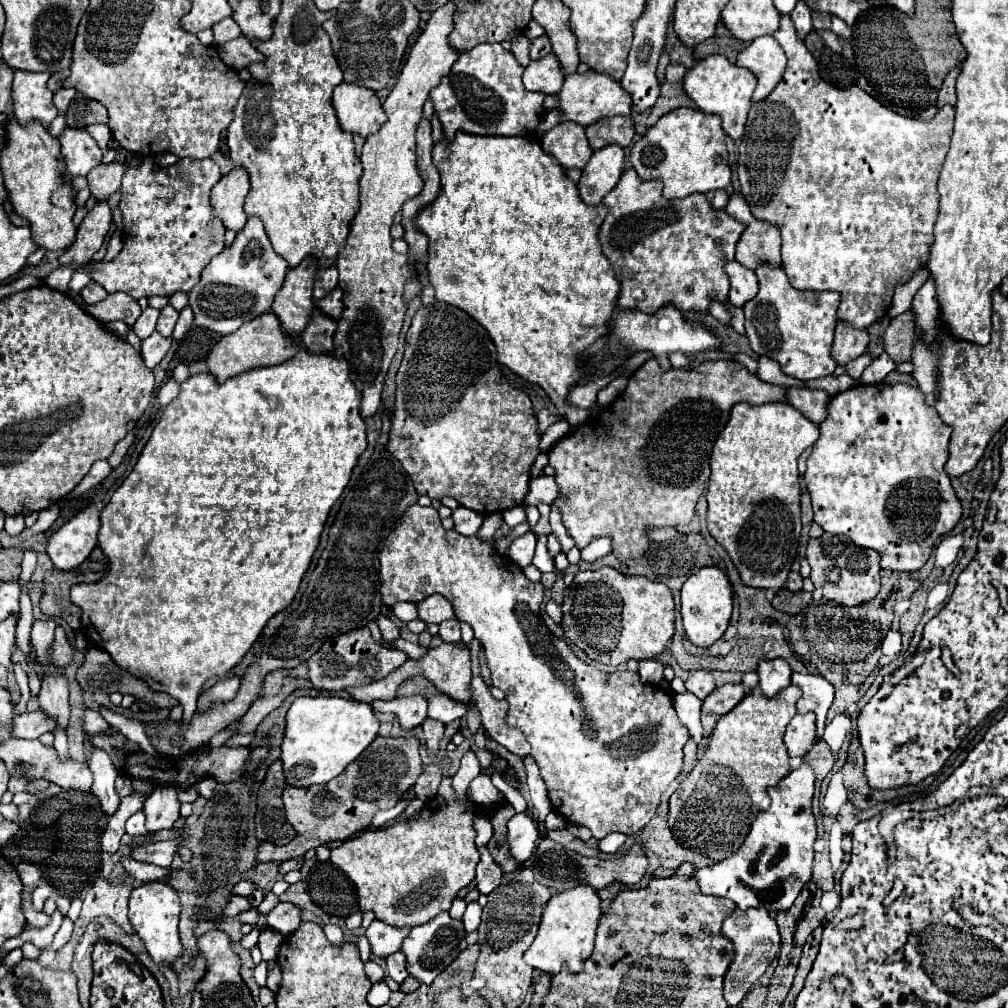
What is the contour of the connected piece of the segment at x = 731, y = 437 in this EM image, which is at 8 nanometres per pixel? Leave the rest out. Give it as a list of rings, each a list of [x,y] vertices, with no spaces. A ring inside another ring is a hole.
[[[738,403],[724,431],[714,443],[710,467],[712,475],[708,481],[708,529],[710,535],[728,551],[744,585],[758,589],[782,589],[790,573],[792,561],[798,553],[801,522],[801,476],[798,457],[804,449],[818,441],[820,429],[810,419],[802,417],[800,411],[788,407],[788,403]]]

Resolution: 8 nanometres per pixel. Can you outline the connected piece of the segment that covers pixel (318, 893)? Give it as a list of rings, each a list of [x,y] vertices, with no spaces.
[[[318,861],[310,869],[306,883],[312,901],[318,907],[322,907],[328,915],[348,917],[360,911],[354,883],[348,879],[348,875],[342,869],[338,869],[330,861],[326,863]]]

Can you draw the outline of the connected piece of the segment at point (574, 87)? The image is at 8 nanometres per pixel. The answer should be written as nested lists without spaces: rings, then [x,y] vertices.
[[[590,71],[590,73],[574,73],[566,77],[562,91],[558,91],[558,111],[562,113],[564,121],[574,121],[582,127],[588,127],[604,117],[614,117],[614,115],[630,115],[632,113],[632,99],[626,95],[622,85],[614,81],[612,77],[606,77],[602,73]]]

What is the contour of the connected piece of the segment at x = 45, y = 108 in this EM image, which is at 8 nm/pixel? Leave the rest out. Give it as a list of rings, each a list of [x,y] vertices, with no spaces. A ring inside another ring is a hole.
[[[14,71],[14,109],[20,125],[38,121],[44,127],[50,127],[58,115],[58,109],[52,101],[54,93],[46,87],[48,79],[48,73]]]

